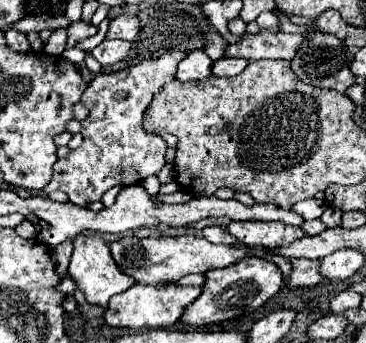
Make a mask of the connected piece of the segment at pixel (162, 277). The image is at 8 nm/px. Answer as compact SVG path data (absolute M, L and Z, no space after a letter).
M149 236L149 238L121 238L109 244L113 260L117 262L119 270L129 274L139 284L173 284L185 274L193 272L207 272L213 268L229 266L247 256L247 248L231 248L231 246L217 246L207 242L205 238L197 236Z

